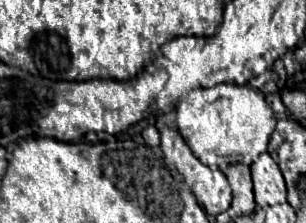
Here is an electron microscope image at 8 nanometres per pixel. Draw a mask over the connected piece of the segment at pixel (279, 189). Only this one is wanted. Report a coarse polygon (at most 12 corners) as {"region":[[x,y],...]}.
{"region":[[264,151],[250,167],[258,207],[286,203],[276,161]]}

